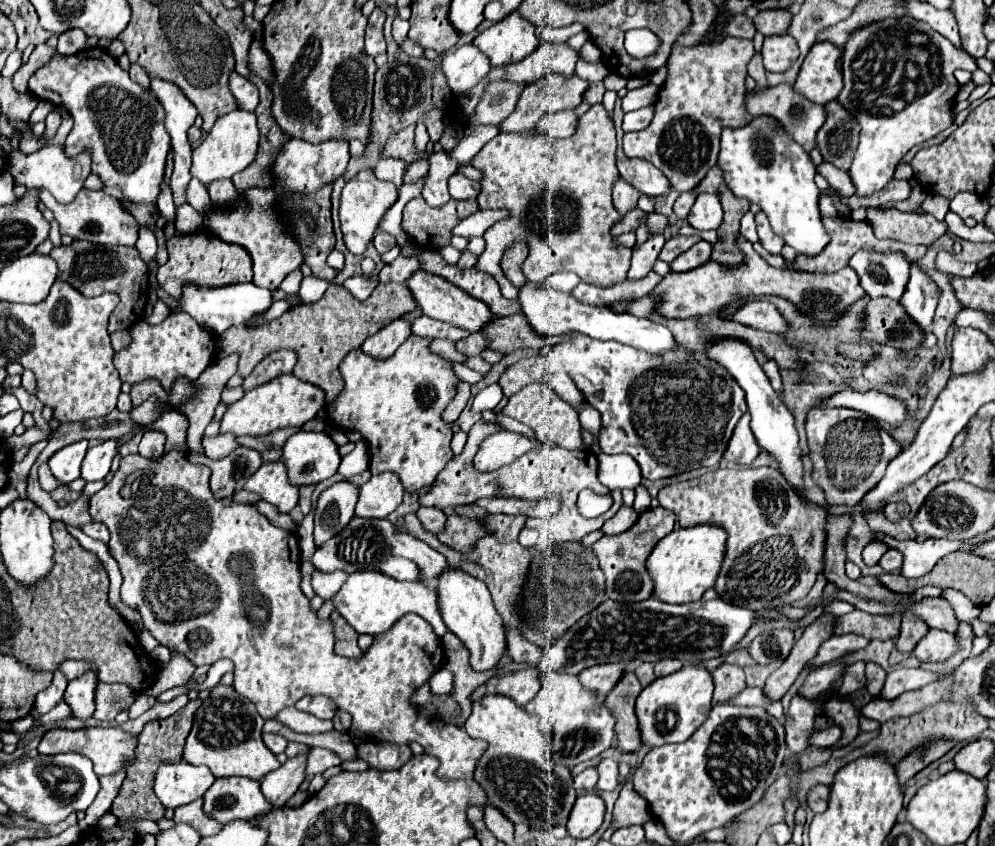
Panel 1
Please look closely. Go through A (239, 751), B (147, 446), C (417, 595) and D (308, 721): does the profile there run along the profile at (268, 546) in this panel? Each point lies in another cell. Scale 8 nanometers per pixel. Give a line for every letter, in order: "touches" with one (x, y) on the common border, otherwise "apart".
A: touches (249, 700)
B: touches (150, 458)
C: touches (409, 614)
D: touches (282, 709)

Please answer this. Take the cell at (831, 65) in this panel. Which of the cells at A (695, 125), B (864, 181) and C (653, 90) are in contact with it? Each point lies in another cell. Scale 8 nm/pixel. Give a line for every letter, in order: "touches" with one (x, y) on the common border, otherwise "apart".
A: apart
B: touches (842, 74)
C: apart

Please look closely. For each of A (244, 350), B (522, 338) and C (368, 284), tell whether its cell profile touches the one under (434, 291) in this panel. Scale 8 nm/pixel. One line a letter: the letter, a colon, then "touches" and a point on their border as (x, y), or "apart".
A: touches (412, 293)
B: touches (488, 324)
C: apart

